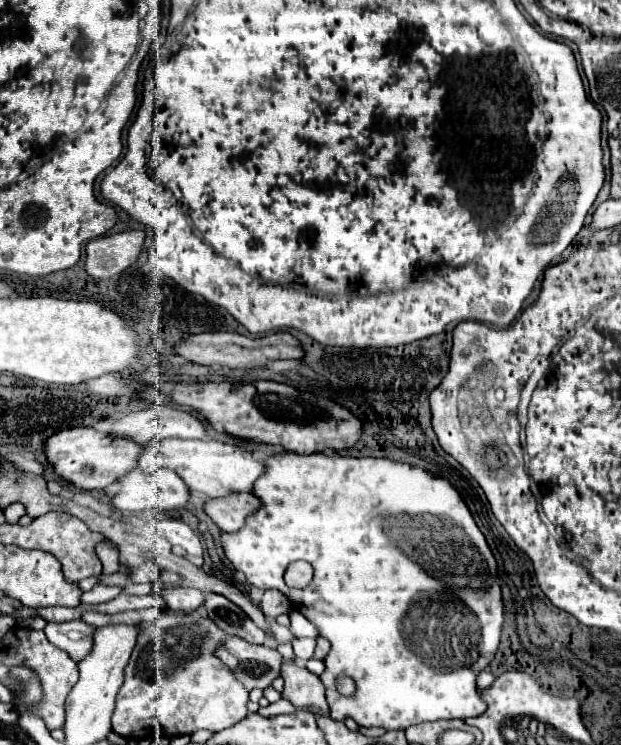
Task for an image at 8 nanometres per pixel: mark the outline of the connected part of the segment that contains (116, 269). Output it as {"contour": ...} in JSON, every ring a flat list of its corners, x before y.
{"contour":[[122,231,104,235,86,245,86,273,94,279,110,279,128,269,140,255,144,231]]}

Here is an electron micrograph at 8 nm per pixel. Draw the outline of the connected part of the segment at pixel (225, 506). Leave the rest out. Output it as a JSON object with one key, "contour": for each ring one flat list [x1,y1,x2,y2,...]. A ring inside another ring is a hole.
{"contour":[[230,493,230,497,206,499,204,513,218,525,220,531,238,531,244,527,246,517,260,507,252,493]]}

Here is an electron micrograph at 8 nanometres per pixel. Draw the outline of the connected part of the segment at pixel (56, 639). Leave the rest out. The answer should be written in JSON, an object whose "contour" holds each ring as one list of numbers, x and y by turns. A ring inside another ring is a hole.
{"contour":[[66,621,66,623,48,623,44,633,48,641,64,649,78,663,92,649,94,629,96,627,86,625,84,621]]}

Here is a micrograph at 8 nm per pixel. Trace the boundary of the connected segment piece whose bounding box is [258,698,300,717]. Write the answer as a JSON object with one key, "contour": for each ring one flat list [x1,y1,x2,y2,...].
{"contour":[[281,698,274,703,270,703,267,707,260,707,258,712,265,717,274,717,279,714,296,713,297,711,300,711,300,709]]}

